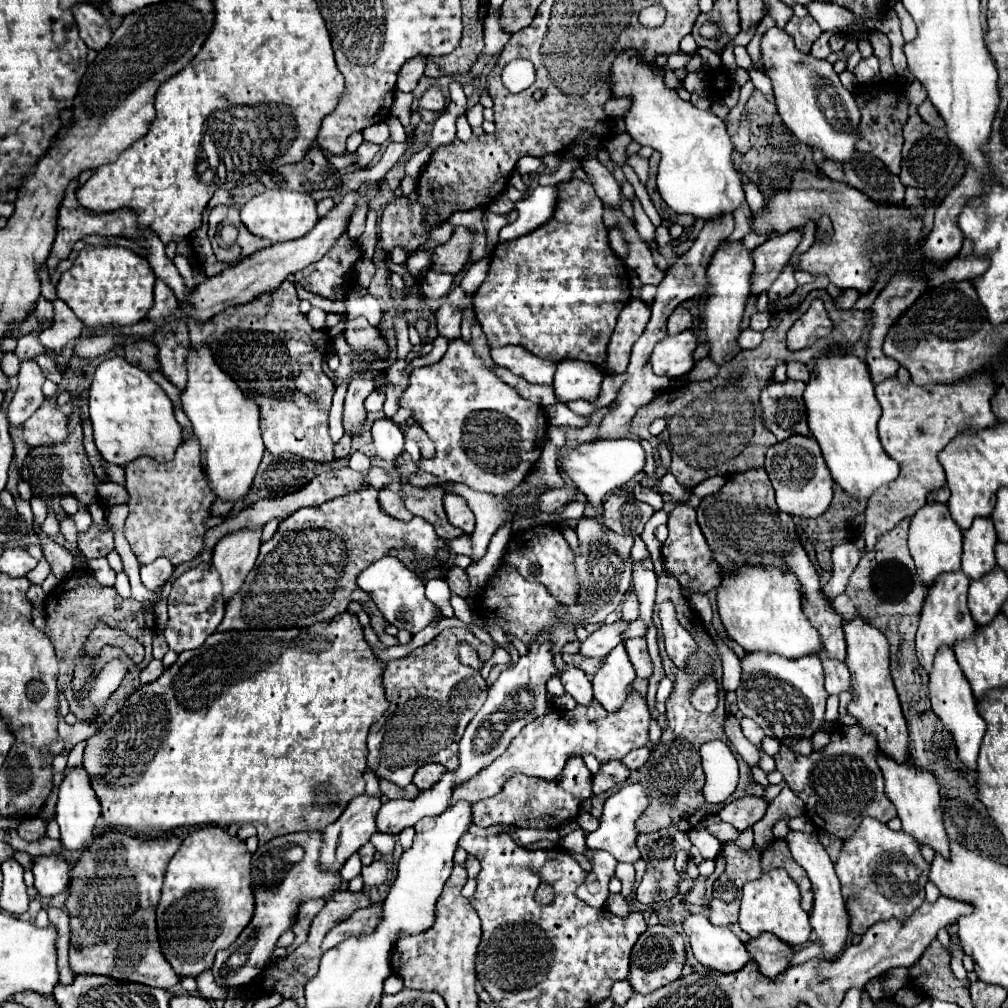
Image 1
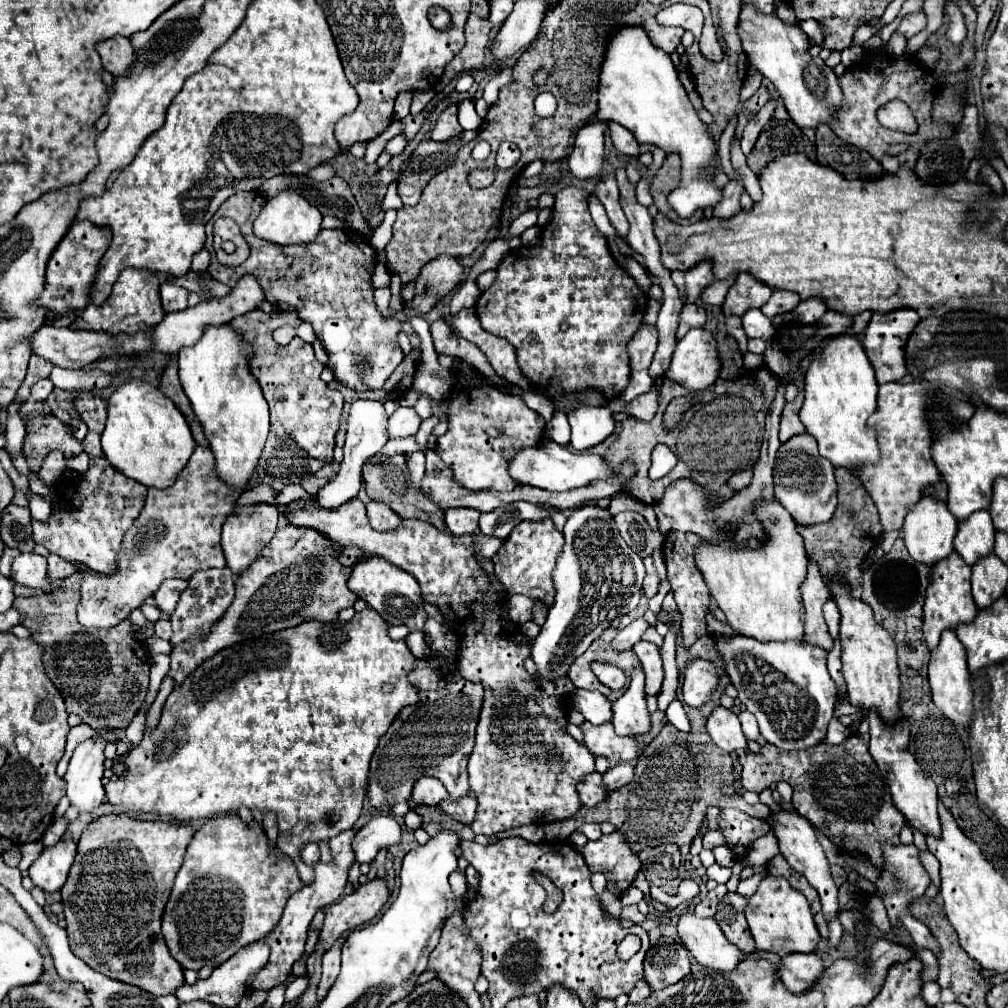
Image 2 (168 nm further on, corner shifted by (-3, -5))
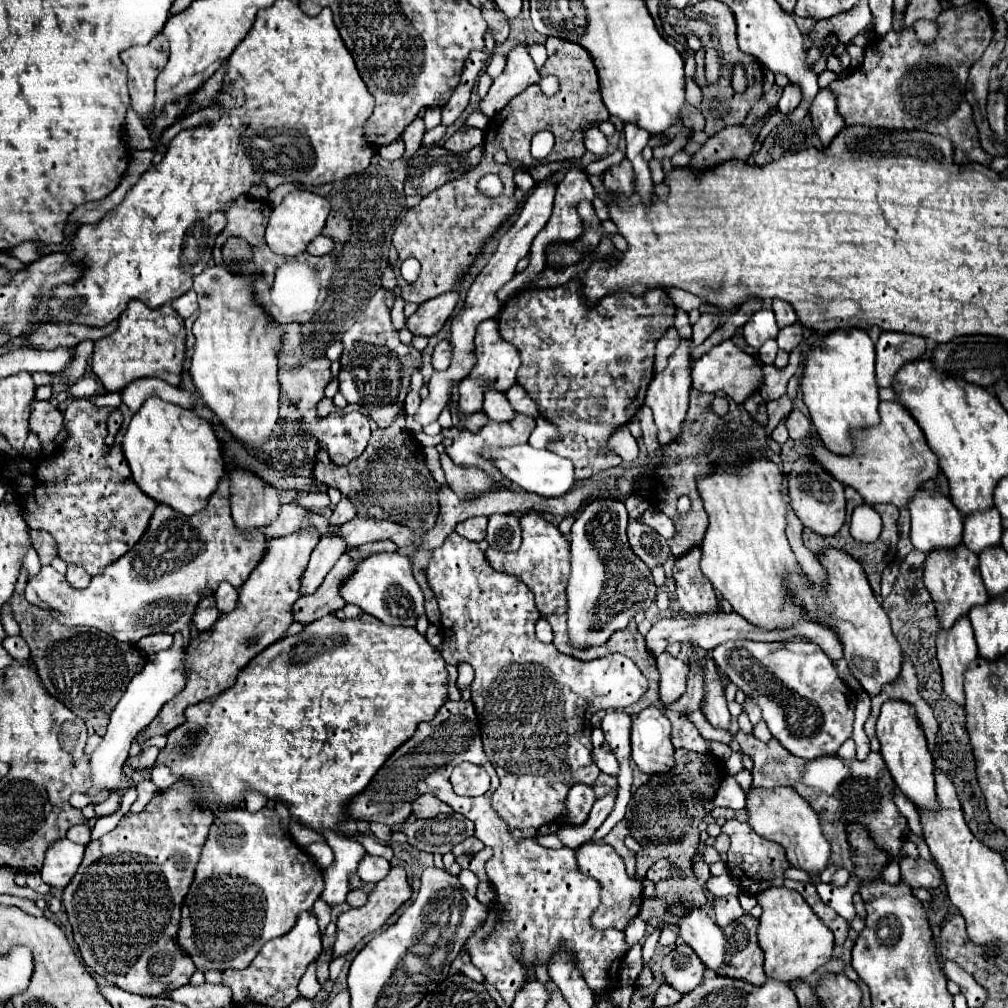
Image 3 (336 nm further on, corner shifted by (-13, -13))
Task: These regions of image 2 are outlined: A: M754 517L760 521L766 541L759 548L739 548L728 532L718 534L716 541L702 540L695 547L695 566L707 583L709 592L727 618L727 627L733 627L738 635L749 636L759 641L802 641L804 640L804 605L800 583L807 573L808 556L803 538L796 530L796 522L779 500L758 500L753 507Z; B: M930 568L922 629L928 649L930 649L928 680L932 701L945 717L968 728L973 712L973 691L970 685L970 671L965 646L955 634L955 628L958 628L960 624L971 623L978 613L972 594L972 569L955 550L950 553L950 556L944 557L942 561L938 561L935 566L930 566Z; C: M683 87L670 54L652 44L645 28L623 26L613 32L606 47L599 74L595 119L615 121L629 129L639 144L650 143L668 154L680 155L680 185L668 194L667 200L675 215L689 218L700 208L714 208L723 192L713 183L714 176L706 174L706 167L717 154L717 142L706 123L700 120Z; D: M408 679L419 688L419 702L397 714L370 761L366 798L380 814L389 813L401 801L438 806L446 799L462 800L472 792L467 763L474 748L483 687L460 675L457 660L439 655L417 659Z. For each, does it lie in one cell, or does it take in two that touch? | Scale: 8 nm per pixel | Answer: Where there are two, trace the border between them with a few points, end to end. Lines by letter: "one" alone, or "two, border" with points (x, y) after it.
A: one
B: two, border (954, 630), (946, 628), (939, 636), (937, 644), (930, 650)
C: one
D: two, border (448, 798), (443, 785), (434, 776), (426, 775), (414, 783), (409, 795), (410, 799)

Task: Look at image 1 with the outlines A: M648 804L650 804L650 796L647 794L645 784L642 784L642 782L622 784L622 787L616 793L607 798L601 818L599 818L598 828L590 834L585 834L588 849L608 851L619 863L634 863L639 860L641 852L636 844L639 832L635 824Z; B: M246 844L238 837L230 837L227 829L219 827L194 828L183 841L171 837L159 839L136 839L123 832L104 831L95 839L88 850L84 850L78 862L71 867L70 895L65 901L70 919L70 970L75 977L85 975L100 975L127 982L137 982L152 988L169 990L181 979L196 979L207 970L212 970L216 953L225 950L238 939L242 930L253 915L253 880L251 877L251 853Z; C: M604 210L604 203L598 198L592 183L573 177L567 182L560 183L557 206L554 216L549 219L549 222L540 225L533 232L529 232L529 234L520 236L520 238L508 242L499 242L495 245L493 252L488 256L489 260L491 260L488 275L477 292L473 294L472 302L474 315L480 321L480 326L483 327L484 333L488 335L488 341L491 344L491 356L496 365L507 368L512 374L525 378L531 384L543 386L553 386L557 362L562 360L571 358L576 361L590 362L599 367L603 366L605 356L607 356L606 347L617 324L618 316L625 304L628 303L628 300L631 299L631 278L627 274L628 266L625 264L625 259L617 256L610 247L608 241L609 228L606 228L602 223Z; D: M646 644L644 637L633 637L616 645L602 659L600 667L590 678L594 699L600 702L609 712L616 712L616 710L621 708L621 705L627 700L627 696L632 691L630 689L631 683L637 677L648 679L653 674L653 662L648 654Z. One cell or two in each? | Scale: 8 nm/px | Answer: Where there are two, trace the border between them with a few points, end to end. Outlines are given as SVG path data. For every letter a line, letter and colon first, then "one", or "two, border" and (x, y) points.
A: one
B: two, border (182, 841), (167, 863), (154, 910), (161, 954), (181, 978)
C: two, border (491, 348), (516, 344), (541, 358), (556, 363)
D: two, border (623, 642), (627, 658), (636, 677)

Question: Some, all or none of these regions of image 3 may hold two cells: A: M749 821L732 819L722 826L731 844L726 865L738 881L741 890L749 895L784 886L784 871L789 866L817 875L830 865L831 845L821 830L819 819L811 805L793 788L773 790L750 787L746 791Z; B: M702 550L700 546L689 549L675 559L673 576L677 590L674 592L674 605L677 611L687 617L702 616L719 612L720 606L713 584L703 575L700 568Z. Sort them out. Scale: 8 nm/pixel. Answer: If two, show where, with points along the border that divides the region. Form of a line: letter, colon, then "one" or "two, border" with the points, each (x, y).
A: two, border (748, 822), (758, 834), (774, 840), (782, 847), (789, 865)
B: one

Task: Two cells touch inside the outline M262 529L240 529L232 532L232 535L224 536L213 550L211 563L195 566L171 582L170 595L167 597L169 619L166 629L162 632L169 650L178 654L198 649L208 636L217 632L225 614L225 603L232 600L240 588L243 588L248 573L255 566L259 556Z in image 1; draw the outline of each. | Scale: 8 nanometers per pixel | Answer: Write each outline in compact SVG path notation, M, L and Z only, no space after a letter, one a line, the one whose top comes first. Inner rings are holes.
M263 528L240 529L226 535L216 544L211 563L221 580L225 603L243 588L259 556Z
M212 563L195 566L181 574L180 578L173 580L167 599L169 619L162 633L169 650L174 650L178 654L198 649L208 639L208 636L217 632L225 614L225 601L222 597L221 580Z

